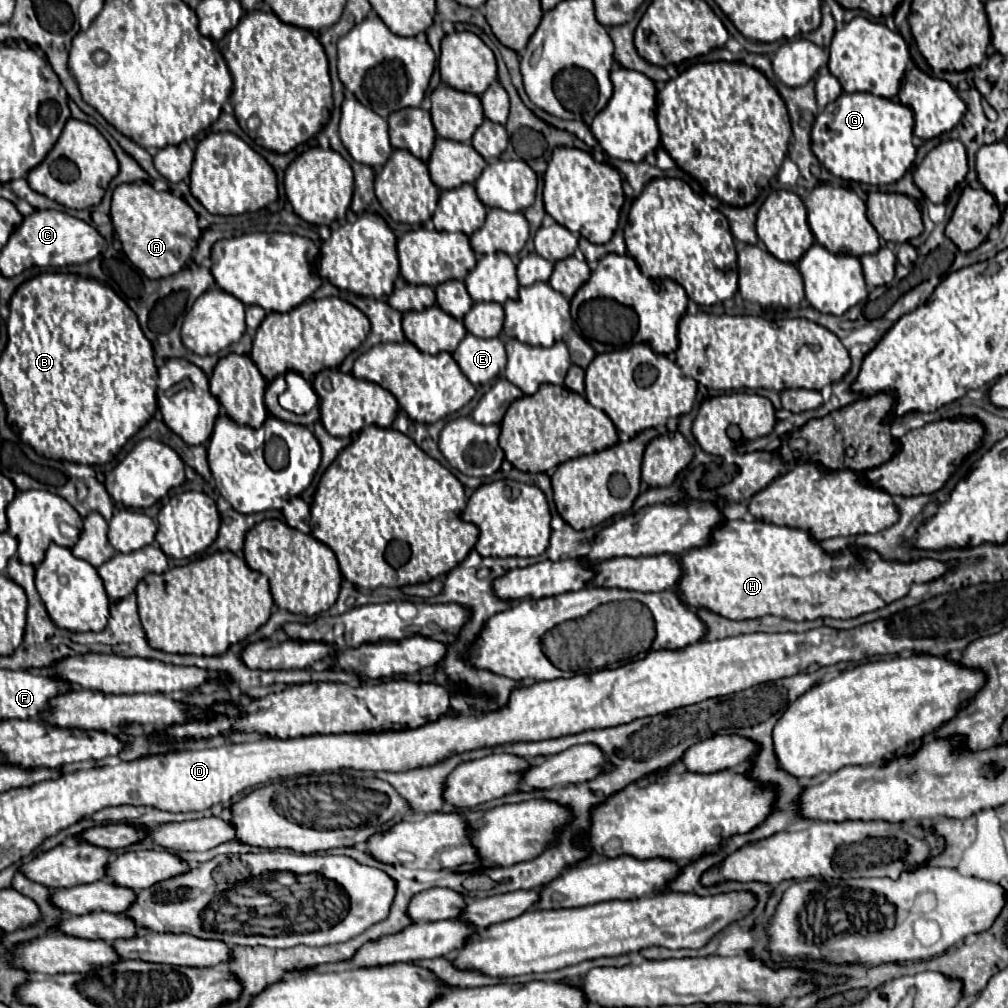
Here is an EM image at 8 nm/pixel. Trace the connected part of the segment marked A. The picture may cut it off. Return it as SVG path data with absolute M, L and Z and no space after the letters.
M123 183L113 191L111 221L125 255L147 279L161 279L181 271L201 237L197 215L185 199L175 197L171 191L159 193L147 183Z

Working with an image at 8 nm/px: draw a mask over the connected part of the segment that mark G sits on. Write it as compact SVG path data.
M841 93L841 99L837 99L837 103L829 103L829 107L825 107L817 117L811 129L811 149L835 177L869 185L889 185L899 181L915 161L915 147L911 143L911 137L913 113L909 111L909 107L871 93Z

